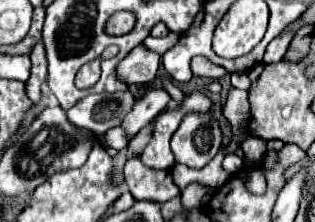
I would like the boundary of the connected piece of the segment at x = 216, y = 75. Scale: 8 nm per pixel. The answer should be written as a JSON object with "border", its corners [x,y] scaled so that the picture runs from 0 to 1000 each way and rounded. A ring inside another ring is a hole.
{"border":[[[616,257],[616,266],[603,275],[603,311],[610,311],[610,329],[629,338],[629,347],[698,356],[698,347],[717,338],[717,320],[711,320],[705,302],[686,302],[679,284],[667,284],[667,275],[648,266],[648,257]]]}

